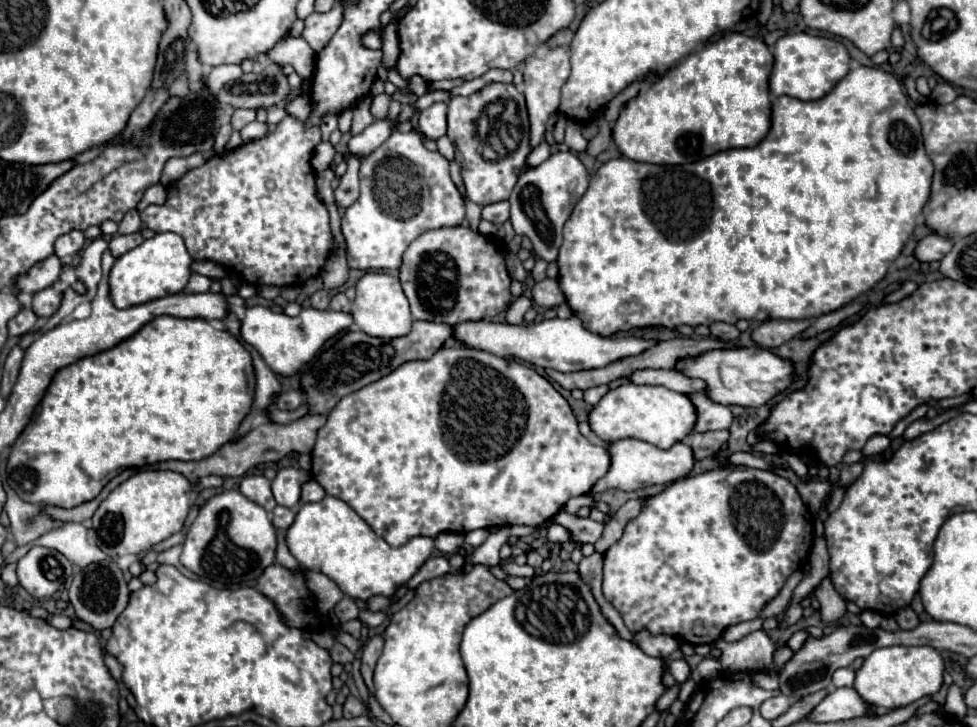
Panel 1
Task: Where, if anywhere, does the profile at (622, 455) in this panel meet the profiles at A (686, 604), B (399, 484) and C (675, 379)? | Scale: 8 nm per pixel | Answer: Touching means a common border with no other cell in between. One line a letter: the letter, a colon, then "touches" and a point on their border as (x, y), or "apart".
A: touches (679, 479)
B: touches (606, 470)
C: apart

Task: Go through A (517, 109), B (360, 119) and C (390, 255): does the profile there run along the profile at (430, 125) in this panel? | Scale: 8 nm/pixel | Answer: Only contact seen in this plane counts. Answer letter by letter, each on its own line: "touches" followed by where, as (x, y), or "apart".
A: touches (446, 119)
B: apart
C: touches (421, 130)

